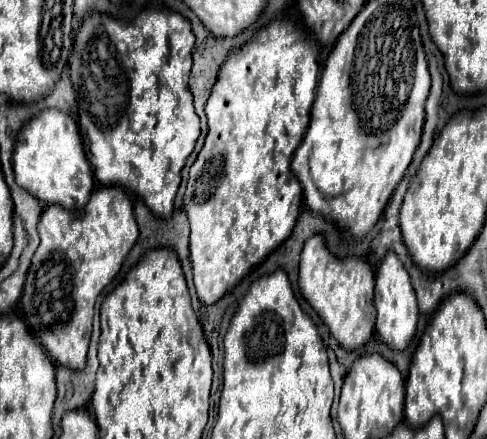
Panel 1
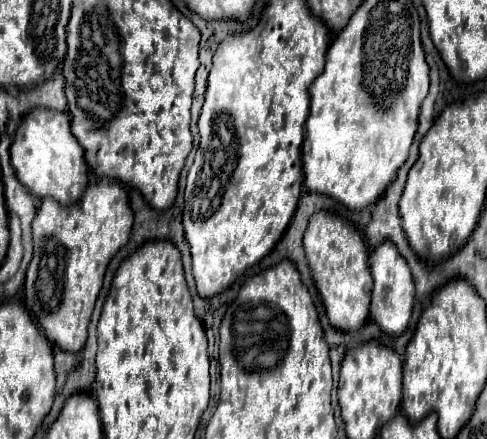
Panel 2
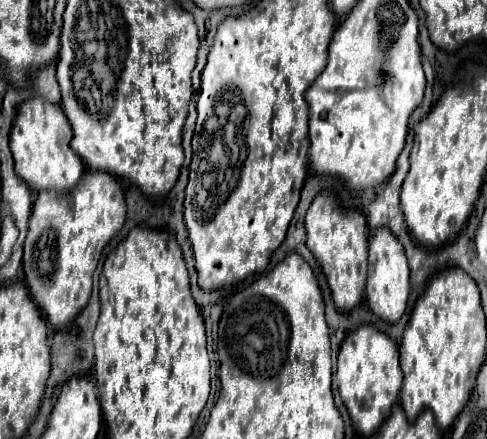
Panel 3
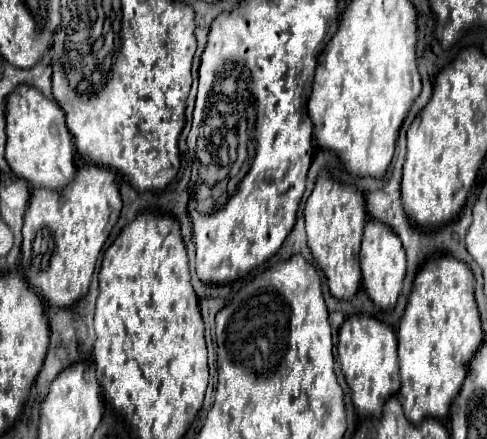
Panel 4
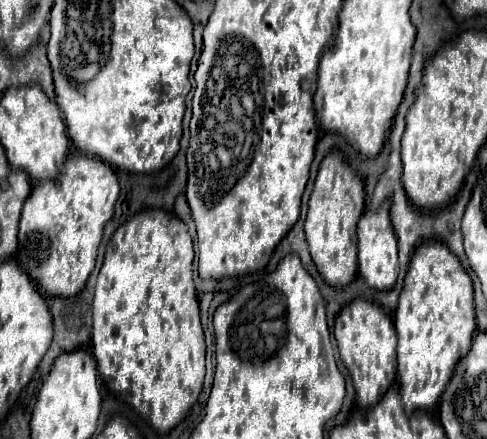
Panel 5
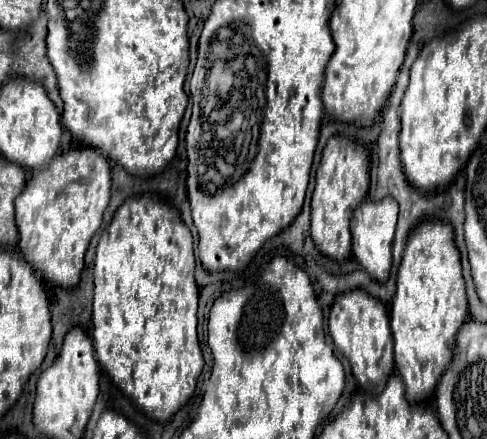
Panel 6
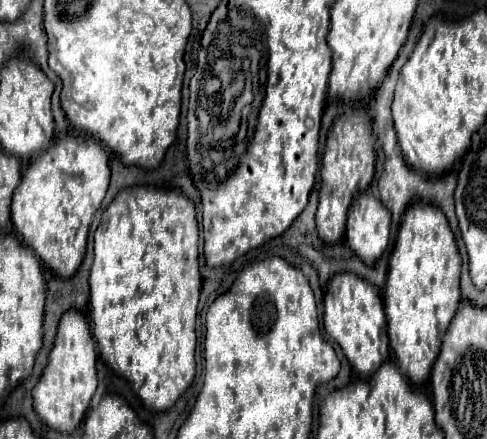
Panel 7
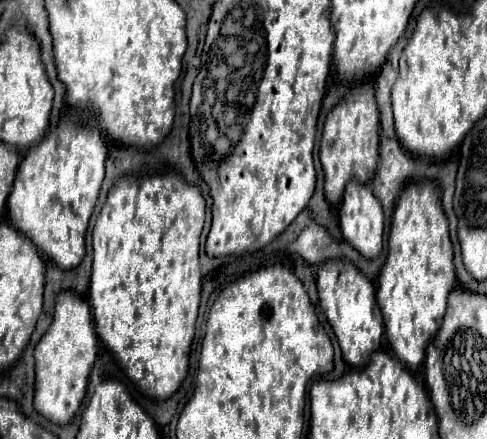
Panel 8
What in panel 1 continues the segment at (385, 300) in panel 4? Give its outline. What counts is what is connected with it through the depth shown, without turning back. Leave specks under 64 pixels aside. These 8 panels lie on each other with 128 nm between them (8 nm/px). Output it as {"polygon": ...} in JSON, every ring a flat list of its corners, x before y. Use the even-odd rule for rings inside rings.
{"polygon":[[388,252,388,256,384,258,384,264,380,264,378,272,376,272,376,294,374,294,374,306,378,310,378,320,376,320,376,332,380,336,380,340,390,346,392,350,406,350,416,334,416,326,418,326,418,300,416,300,416,292,412,288,410,276,406,272,406,268,400,264,398,256,394,252]]}

